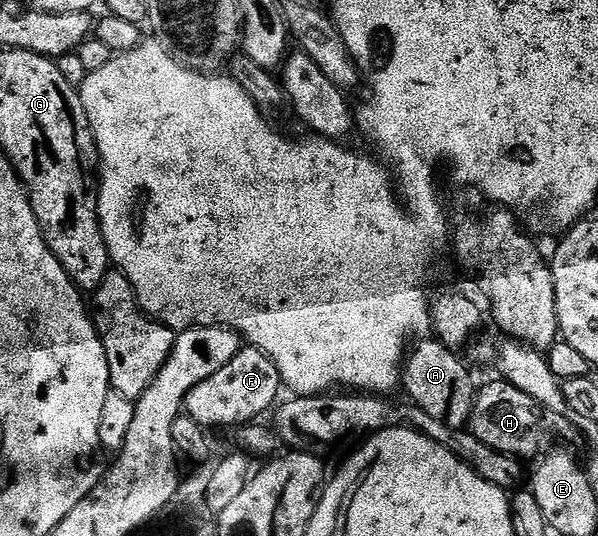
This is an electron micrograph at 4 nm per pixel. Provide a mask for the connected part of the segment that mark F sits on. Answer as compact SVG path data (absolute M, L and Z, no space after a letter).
M243 347L232 359L232 363L220 367L216 375L204 379L204 383L196 383L196 387L186 393L184 413L206 431L230 431L239 425L249 425L265 418L262 416L266 412L267 416L275 408L279 400L278 392L283 392L283 389L280 371L276 371L272 359L268 359L268 355L256 348Z

